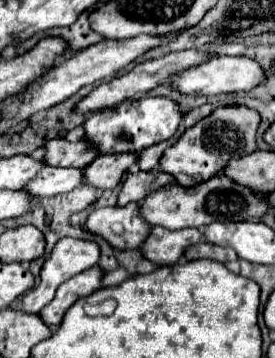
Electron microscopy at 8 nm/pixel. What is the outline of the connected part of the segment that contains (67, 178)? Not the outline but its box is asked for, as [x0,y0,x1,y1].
[25,167,85,197]

